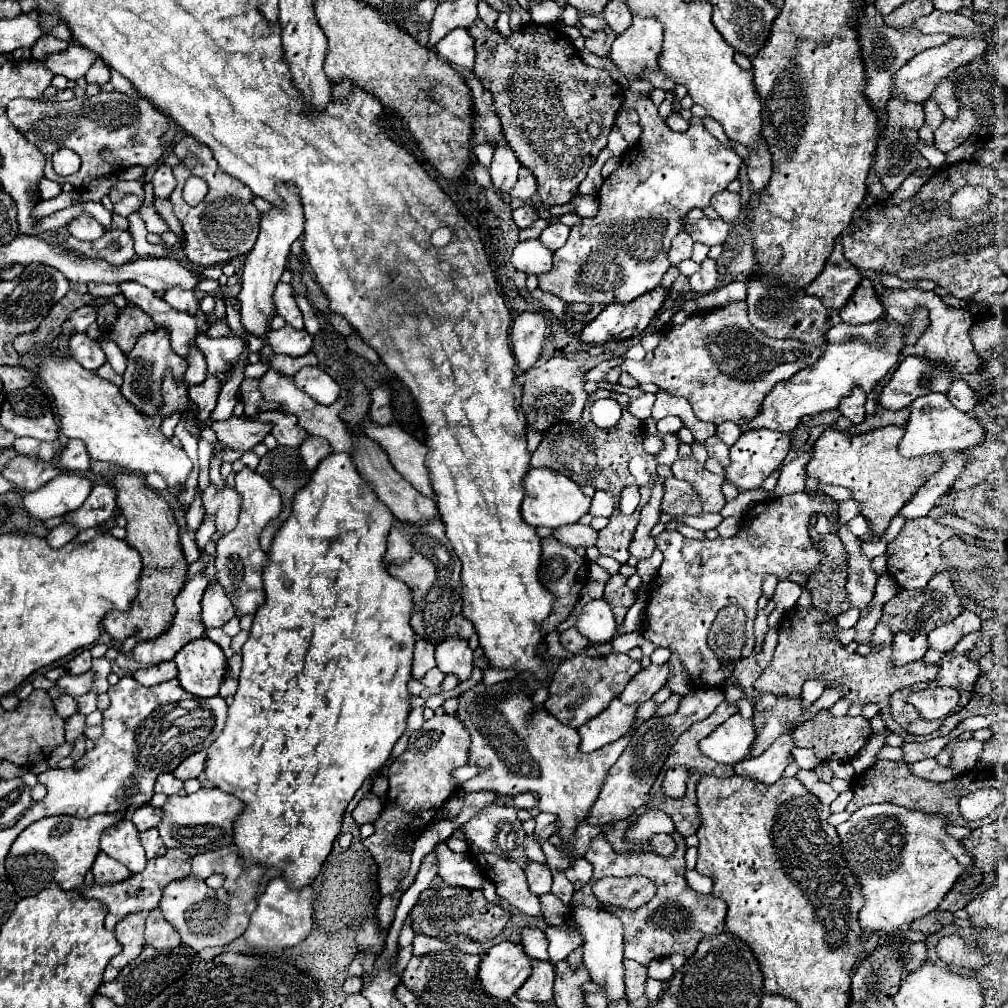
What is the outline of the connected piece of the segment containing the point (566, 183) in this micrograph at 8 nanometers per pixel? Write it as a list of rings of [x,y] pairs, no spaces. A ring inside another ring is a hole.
[[[477,19],[469,27],[469,33],[475,39],[479,59],[483,55],[483,63],[479,65],[479,59],[475,63],[475,73],[483,77],[481,83],[493,93],[493,105],[507,143],[515,149],[521,165],[537,177],[537,193],[543,205],[569,203],[579,193],[579,183],[585,179],[587,169],[607,145],[617,111],[623,105],[621,87],[607,71],[587,67],[583,61],[579,63],[579,53],[573,43],[563,31],[551,25],[541,25],[541,31],[531,25],[531,29],[525,27],[505,39]],[[529,49],[535,57],[525,55]],[[591,121],[601,123],[598,137],[587,133]]]

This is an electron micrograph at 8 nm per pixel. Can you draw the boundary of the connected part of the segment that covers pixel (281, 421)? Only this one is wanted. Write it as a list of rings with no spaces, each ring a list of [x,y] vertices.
[[[267,411],[267,413],[261,413],[261,421],[273,423],[271,433],[277,439],[277,443],[281,443],[285,447],[299,447],[307,439],[307,431],[303,427],[299,427],[297,417],[291,417],[289,413]]]

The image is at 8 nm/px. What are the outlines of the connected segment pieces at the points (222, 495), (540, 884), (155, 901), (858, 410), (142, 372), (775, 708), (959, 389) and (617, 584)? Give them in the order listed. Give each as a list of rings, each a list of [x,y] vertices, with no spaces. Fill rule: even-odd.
[[[209,485],[203,491],[203,505],[205,505],[205,515],[215,513],[215,523],[217,523],[217,533],[225,535],[237,525],[239,509],[241,509],[241,497],[239,493],[229,487],[215,487]]]
[[[527,859],[527,863],[525,863],[525,875],[527,875],[529,889],[535,895],[543,895],[543,893],[551,891],[551,881],[553,881],[551,879],[551,871],[543,863]]]
[[[167,849],[167,853],[163,857],[157,857],[155,861],[147,861],[147,867],[143,873],[137,873],[133,877],[129,877],[127,881],[121,881],[119,885],[91,885],[87,889],[83,889],[83,895],[87,899],[99,899],[101,903],[107,903],[107,915],[105,915],[105,927],[109,931],[115,929],[115,925],[131,915],[131,913],[139,913],[139,911],[151,911],[159,905],[161,901],[161,893],[165,889],[165,885],[169,885],[171,881],[183,879],[187,877],[191,871],[191,855],[183,853],[181,849]]]
[[[853,389],[851,395],[843,397],[839,403],[841,415],[845,415],[853,425],[859,425],[865,419],[865,399],[867,395],[863,393],[863,389]]]
[[[157,325],[155,331],[147,331],[143,333],[133,351],[127,355],[127,371],[123,375],[123,385],[121,385],[121,393],[123,397],[127,397],[129,403],[133,403],[143,415],[153,417],[153,419],[161,419],[159,417],[159,405],[161,405],[161,379],[163,373],[171,369],[173,377],[177,381],[183,381],[183,373],[187,369],[187,361],[183,361],[183,357],[175,355],[171,349],[171,341],[169,341],[169,331],[161,325]]]
[[[759,695],[759,711],[753,717],[755,725],[755,745],[751,745],[745,759],[761,755],[781,733],[793,731],[793,721],[805,711],[801,699],[787,699],[775,695]]]
[[[955,379],[947,391],[947,399],[953,403],[953,407],[957,407],[959,411],[971,411],[975,407],[975,399],[973,399],[973,391],[971,387],[963,381],[963,379]]]
[[[617,573],[605,585],[605,597],[603,599],[611,605],[617,625],[623,623],[629,607],[635,603],[635,593],[625,587],[625,581],[627,581],[627,577],[621,575],[621,573]]]

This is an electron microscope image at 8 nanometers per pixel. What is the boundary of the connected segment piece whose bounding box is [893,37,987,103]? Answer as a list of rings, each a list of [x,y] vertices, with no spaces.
[[[951,37],[945,45],[921,51],[895,75],[893,95],[903,95],[905,99],[911,99],[915,103],[923,103],[929,97],[929,93],[935,89],[939,79],[947,77],[951,71],[955,71],[963,63],[969,63],[973,59],[983,59],[985,51],[987,51],[987,43],[983,37]]]

